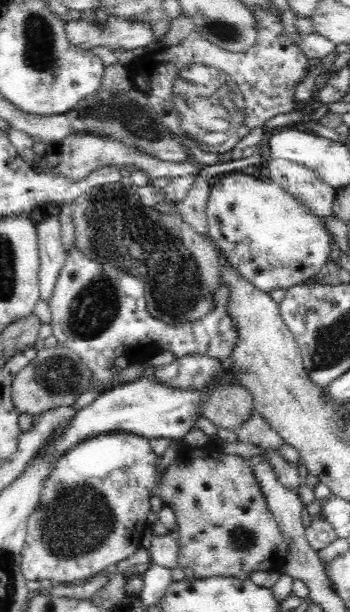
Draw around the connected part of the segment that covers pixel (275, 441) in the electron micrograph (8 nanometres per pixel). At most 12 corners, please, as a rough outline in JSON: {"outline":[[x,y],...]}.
{"outline":[[257,412],[234,432],[240,443],[274,450],[284,439]]}

